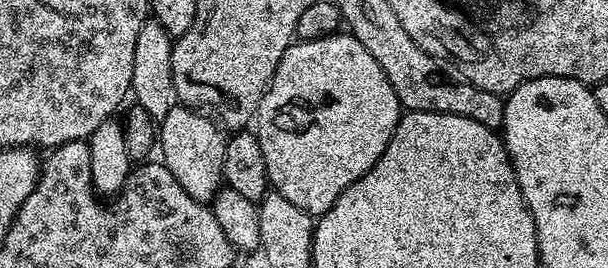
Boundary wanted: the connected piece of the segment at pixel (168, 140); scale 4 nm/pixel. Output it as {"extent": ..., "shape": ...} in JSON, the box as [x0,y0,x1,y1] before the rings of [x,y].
{"extent":[159,103,226,203],"shape":[[[178,103],[159,123],[160,160],[175,175],[179,187],[191,195],[191,199],[202,203],[212,202],[213,197],[223,187],[223,155],[225,154],[226,134],[222,126],[212,117],[187,109]]]}

